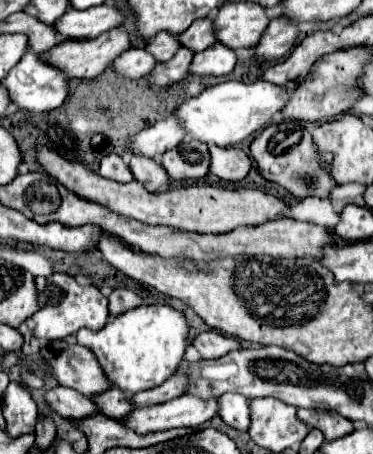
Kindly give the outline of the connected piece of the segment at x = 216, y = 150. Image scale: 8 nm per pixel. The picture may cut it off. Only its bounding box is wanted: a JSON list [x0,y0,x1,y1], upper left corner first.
[210,146,250,182]

